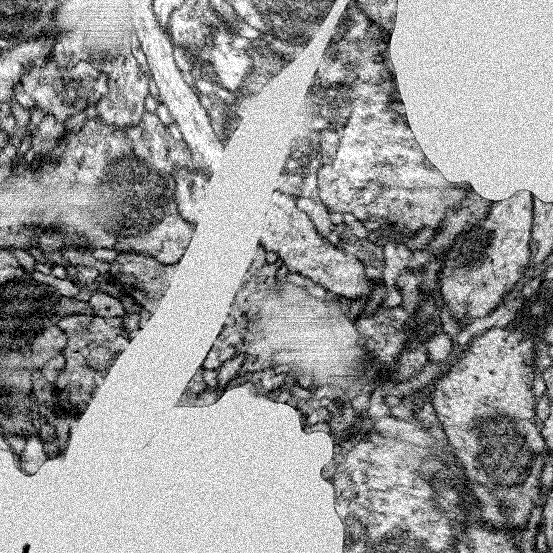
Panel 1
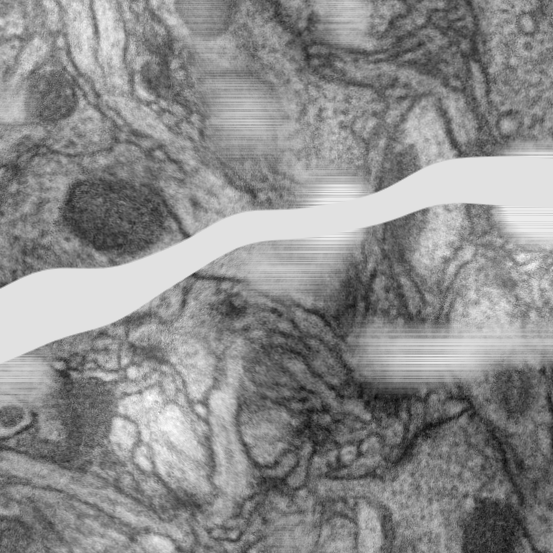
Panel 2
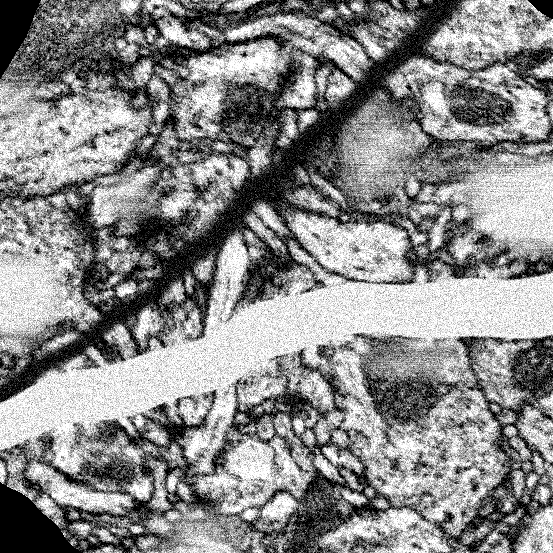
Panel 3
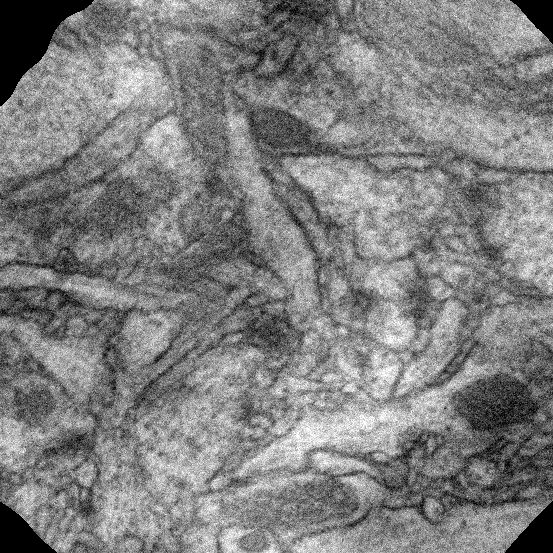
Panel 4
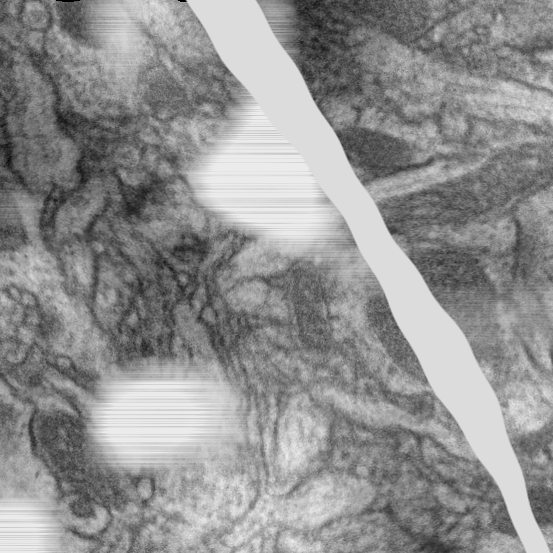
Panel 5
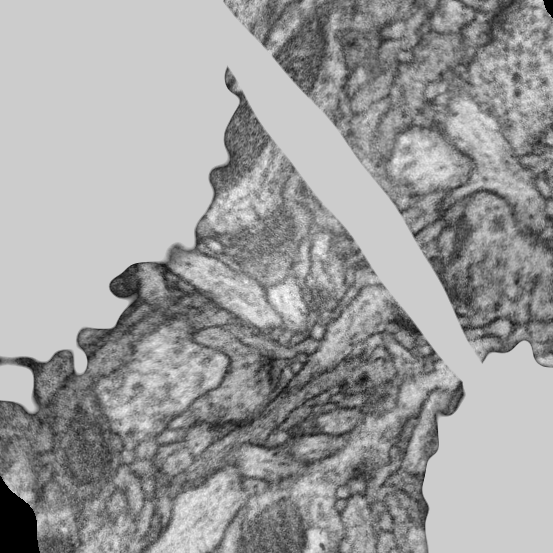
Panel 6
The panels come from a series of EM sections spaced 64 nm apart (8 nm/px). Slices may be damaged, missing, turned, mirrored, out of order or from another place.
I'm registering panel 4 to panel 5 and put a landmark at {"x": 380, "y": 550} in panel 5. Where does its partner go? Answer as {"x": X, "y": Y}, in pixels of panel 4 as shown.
{"x": 6, "y": 388}

